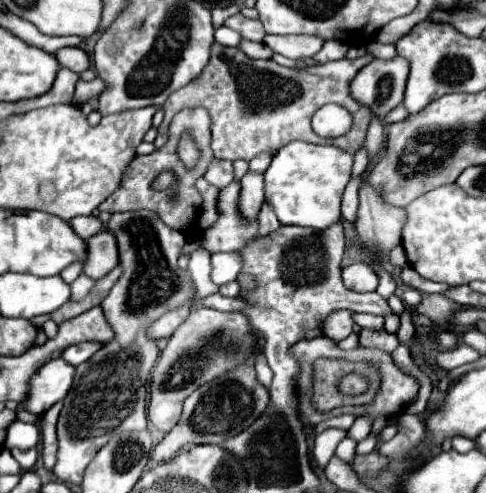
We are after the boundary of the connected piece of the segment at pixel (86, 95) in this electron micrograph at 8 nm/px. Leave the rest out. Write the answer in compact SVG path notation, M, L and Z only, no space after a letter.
M95 79L89 81L89 83L85 83L85 81L77 81L77 89L75 89L73 103L81 105L81 103L89 101L93 95L99 95L99 93L101 93L101 83L95 83Z

